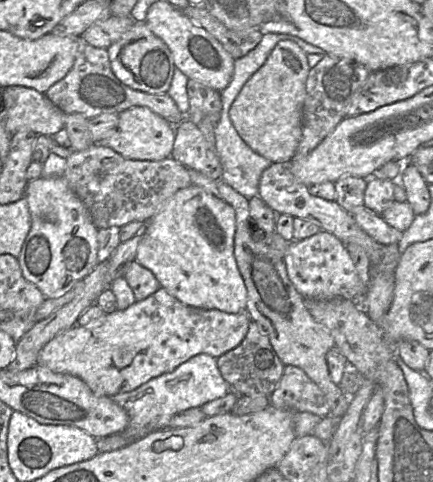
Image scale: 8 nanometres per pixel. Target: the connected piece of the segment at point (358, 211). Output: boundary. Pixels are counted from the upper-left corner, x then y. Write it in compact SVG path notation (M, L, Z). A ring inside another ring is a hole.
M364 206L356 208L351 214L357 224L379 244L396 244L403 236L403 232L388 225L382 215L369 211Z

